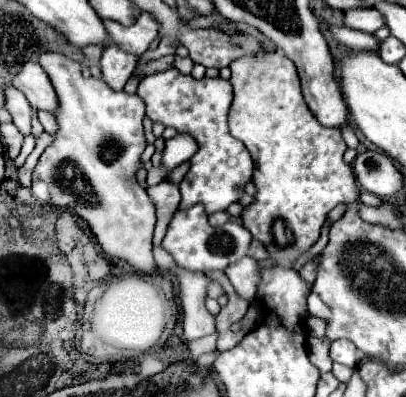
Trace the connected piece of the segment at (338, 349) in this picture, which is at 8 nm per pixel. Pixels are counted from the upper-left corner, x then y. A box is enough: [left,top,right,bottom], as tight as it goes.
[331,341,359,367]

